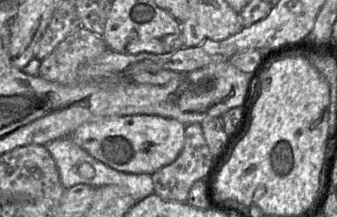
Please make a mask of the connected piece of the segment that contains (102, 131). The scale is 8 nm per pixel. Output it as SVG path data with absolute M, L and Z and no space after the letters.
M127 115L95 119L82 124L71 139L95 159L118 171L152 175L174 162L185 143L186 125L158 115Z

